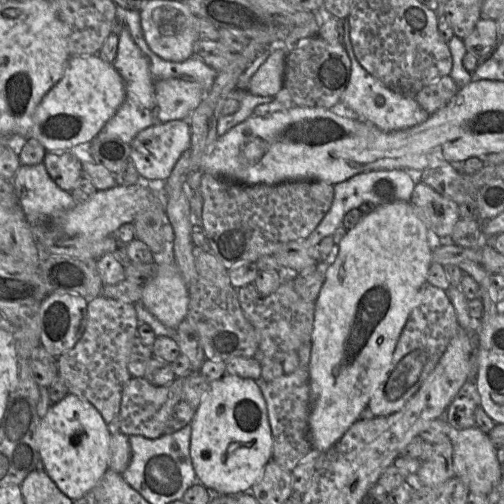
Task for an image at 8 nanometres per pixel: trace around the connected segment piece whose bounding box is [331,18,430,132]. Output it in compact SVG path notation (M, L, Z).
M347 18L343 20L343 27L342 44L351 62L350 79L342 94L340 103L332 107L331 110L338 115L357 117L360 120L375 125L384 132L399 131L425 122L430 114L421 108L412 96L402 96L387 88L359 64L351 45L349 34L350 27Z

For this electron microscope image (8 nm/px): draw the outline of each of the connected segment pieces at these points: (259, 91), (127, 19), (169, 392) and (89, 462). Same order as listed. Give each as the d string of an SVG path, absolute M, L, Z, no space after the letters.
M273 47L268 59L252 76L248 91L257 96L274 97L284 84L287 53L281 47Z
M116 6L116 18L121 33L112 64L123 79L125 99L101 132L130 144L140 131L150 126L180 119L189 123L190 115L208 95L218 72L195 55L183 62L170 62L157 56L144 39L139 11Z
M144 377L130 378L122 391L120 404L120 432L156 439L165 434L165 426L175 405L182 400L183 378L167 386L154 386Z
M70 393L50 406L38 428L38 450L44 471L72 501L86 495L109 469L110 443L111 434L99 411Z

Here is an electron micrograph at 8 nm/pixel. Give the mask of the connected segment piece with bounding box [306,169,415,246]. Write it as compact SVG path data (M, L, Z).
M407 169L363 172L333 185L334 198L332 205L318 226L306 239L311 245L317 246L324 237L331 236L334 233L336 228L341 225L347 212L352 209L358 209L364 203L371 203L378 206L395 201L409 202L415 187L415 183L410 177L411 172L414 171L413 169Z

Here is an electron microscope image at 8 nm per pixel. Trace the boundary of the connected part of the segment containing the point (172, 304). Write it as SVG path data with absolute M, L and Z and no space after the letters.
M164 241L164 249L153 254L157 266L155 275L142 285L140 302L165 326L177 329L179 324L187 317L189 297L183 277L176 265L173 255L173 243Z

